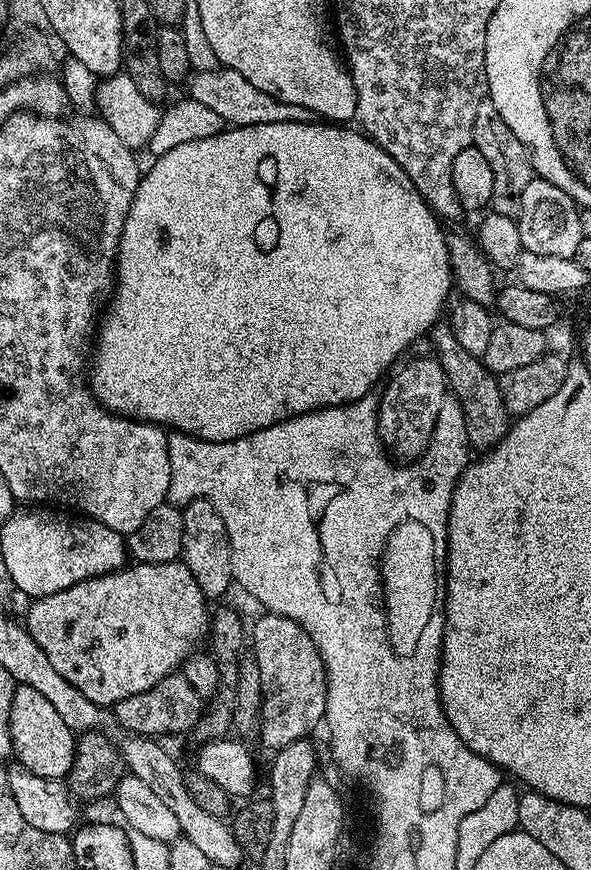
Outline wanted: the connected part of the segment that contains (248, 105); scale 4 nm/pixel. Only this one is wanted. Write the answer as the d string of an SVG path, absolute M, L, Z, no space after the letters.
M220 66L214 72L192 72L187 84L187 95L194 102L202 102L207 109L214 110L225 125L233 128L270 122L309 122L314 116L314 113L302 106L282 102L270 94L262 94L258 86L250 86L250 82L246 82L246 78L242 78L242 74L233 68Z

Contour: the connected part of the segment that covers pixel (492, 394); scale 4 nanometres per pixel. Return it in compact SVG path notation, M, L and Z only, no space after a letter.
M437 322L432 325L431 340L431 351L448 380L451 399L462 406L462 414L466 418L469 449L476 451L477 448L477 453L480 454L491 452L494 446L504 441L510 427L510 417L506 410L506 402L502 402L499 379L488 371L481 357L470 354L458 343L448 322Z

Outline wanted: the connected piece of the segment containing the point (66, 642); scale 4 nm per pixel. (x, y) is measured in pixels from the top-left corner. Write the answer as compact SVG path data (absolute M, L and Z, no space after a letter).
M171 560L161 564L132 562L119 568L117 572L107 572L105 576L92 576L89 580L78 582L66 590L58 590L49 596L33 599L32 607L26 615L26 627L34 638L34 642L38 642L38 646L42 646L46 658L50 658L54 670L58 670L58 674L62 674L62 678L66 678L66 682L70 682L70 686L82 690L82 694L86 694L86 698L90 698L90 702L101 706L114 706L126 698L134 698L134 694L142 694L142 690L150 690L150 686L158 686L158 682L162 682L162 678L173 675L184 661L197 651L196 643L203 636L205 639L210 628L210 604L202 594L198 582L194 582L194 574L190 574L188 567L180 560Z

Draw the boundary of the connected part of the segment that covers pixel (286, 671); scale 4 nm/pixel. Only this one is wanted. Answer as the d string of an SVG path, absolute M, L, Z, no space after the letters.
M268 612L253 628L251 625L250 640L254 648L256 644L254 655L258 662L258 670L262 678L262 694L264 695L260 715L259 743L264 743L269 750L275 750L290 746L290 742L298 742L311 737L313 735L311 732L316 727L321 727L324 719L326 690L328 689L326 670L322 658L314 646L314 638L310 638L310 634L306 634L306 630L302 630L302 626L298 626L298 622Z

